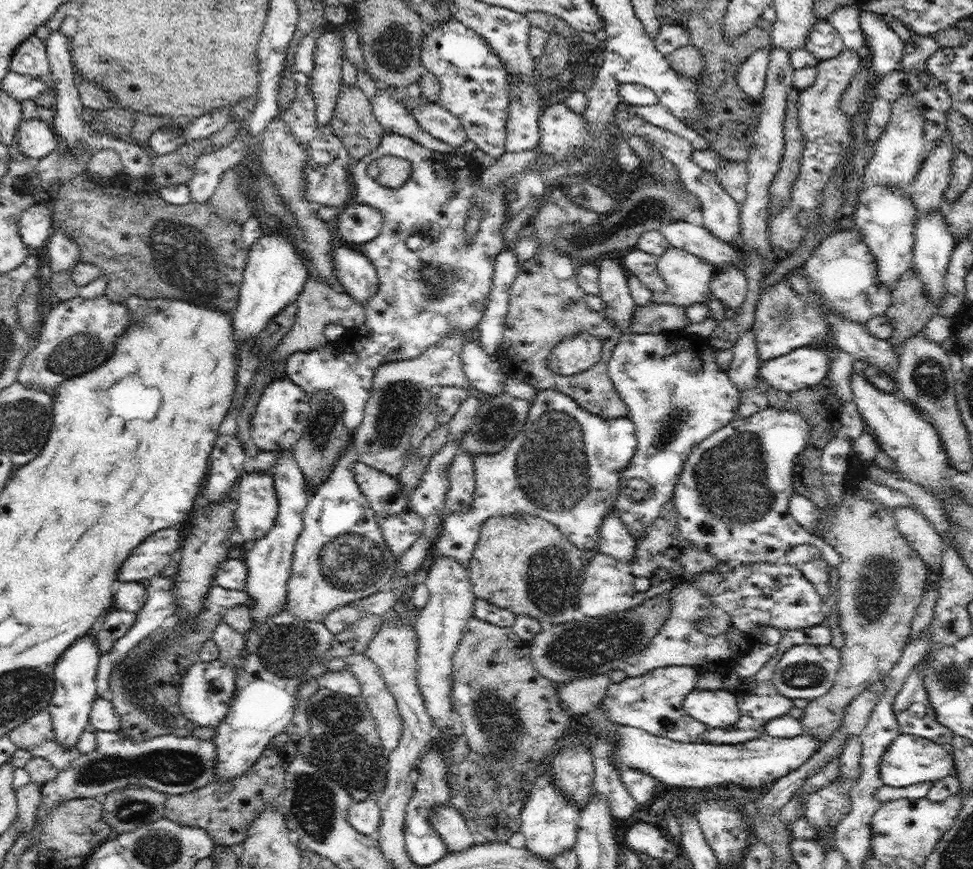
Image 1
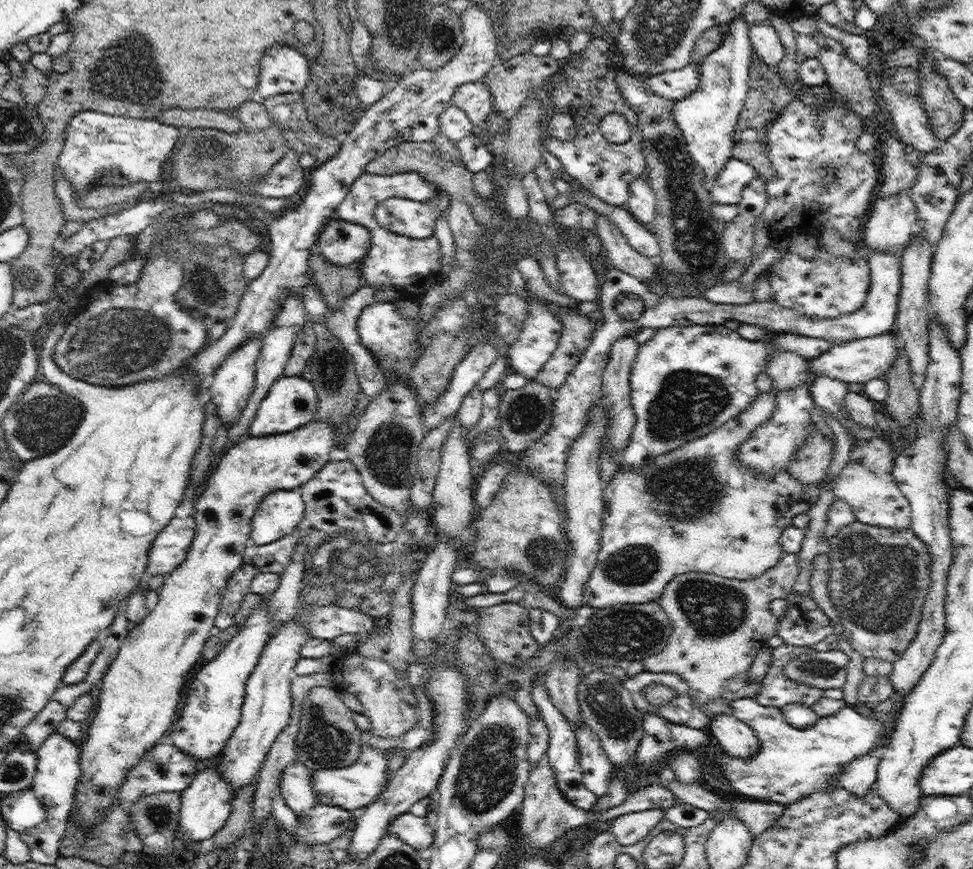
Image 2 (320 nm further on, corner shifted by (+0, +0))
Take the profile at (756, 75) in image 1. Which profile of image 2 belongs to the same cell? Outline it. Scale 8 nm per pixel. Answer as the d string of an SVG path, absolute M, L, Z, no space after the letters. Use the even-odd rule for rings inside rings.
M768 20L752 24L749 39L753 52L758 54L765 64L777 69L779 62L784 58L785 48L774 26Z

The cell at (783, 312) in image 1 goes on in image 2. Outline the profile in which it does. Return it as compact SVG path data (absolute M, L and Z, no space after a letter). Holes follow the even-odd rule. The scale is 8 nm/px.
M818 246L818 253L812 259L802 259L790 251L786 251L780 260L771 264L768 268L768 281L774 295L774 302L778 306L792 309L797 313L803 314L807 319L827 319L838 318L842 315L849 315L862 309L870 289L870 270L868 262L857 253L852 258L838 258L829 254L823 246Z

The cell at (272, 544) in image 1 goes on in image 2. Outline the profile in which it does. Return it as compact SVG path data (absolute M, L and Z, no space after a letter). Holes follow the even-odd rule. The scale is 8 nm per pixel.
M264 595L263 603L246 619L243 625L235 628L235 633L214 660L202 666L194 676L188 698L180 707L178 719L168 732L173 746L196 759L213 760L229 742L234 730L239 726L242 704L246 697L246 683L259 656L269 641L271 614L269 614L270 595Z

